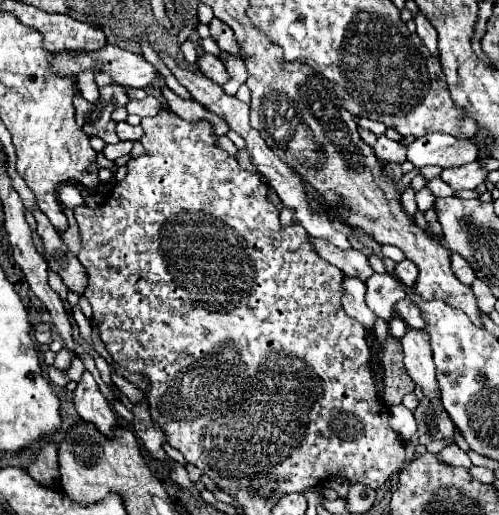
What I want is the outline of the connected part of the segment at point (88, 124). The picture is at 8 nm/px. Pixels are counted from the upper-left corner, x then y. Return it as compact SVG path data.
M83 96L75 100L75 118L83 132L89 136L99 136L103 142L117 144L119 136L115 132L115 122L111 120L111 106L105 104L89 104Z

